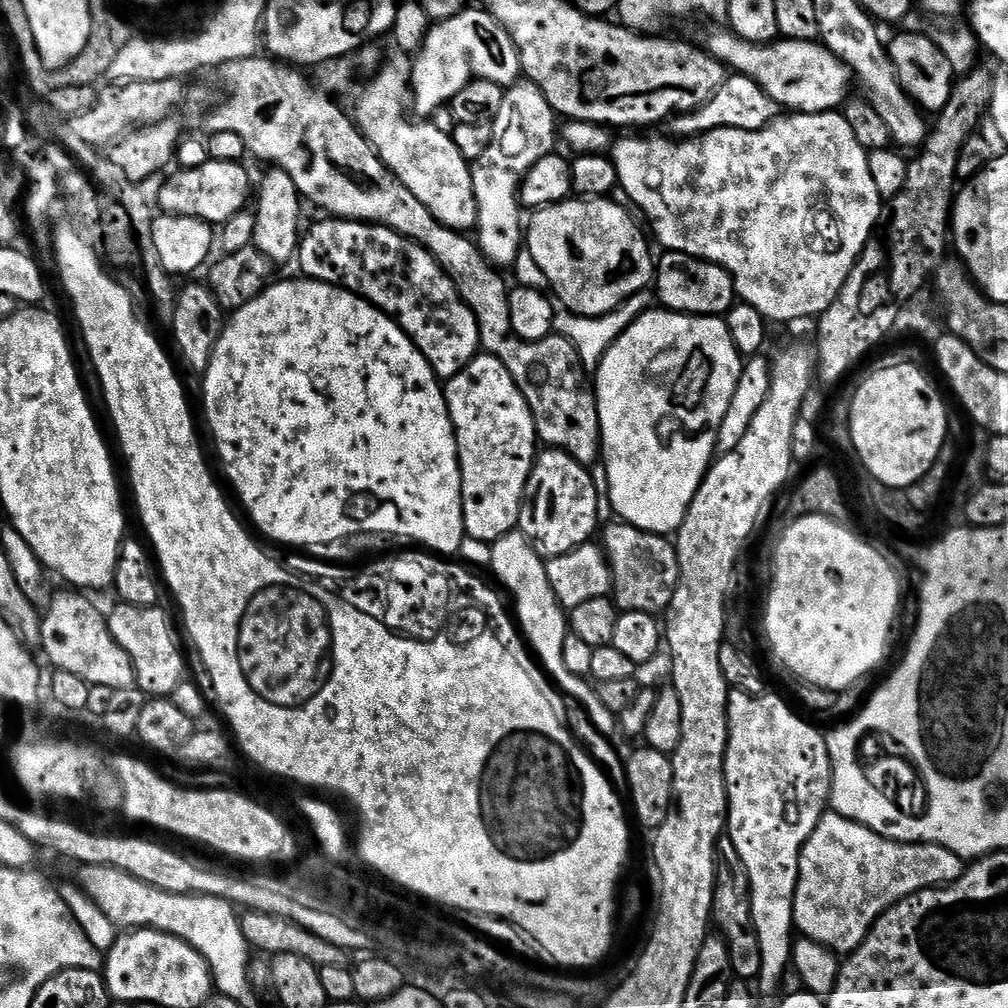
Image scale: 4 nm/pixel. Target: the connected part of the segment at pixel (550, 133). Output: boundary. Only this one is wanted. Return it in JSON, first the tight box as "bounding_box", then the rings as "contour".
{"bounding_box":[471,82,558,270],"contour":[[[517,82],[505,91],[502,107],[498,110],[498,118],[491,122],[494,138],[490,138],[490,147],[486,154],[471,165],[472,181],[474,182],[474,198],[478,206],[478,218],[474,229],[474,239],[480,246],[480,252],[497,269],[508,270],[516,263],[522,251],[522,220],[520,224],[520,184],[524,175],[542,158],[553,155],[555,144],[558,144],[558,113],[546,102],[542,90],[531,82]]]}

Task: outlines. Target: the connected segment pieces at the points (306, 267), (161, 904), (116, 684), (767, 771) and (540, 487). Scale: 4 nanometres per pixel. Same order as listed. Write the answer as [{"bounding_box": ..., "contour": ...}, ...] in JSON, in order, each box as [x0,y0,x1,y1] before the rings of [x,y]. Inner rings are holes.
[{"bounding_box":[298,218,481,382],"contour":[[[324,218],[321,224],[305,231],[300,237],[298,265],[305,277],[323,284],[332,284],[335,288],[345,288],[363,300],[369,300],[380,312],[390,319],[418,346],[418,350],[430,362],[434,374],[447,382],[453,380],[469,362],[481,351],[478,322],[466,302],[460,300],[454,282],[442,270],[442,266],[429,252],[413,240],[390,230],[381,224],[363,224],[360,220],[342,220]]]},{"bounding_box":[78,864,254,1006],"contour":[[[94,864],[79,869],[78,884],[103,914],[120,930],[153,928],[182,938],[212,967],[215,991],[226,998],[234,998],[242,1006],[252,1000],[254,983],[249,976],[250,949],[246,934],[242,934],[240,916],[228,900],[217,896],[187,896],[158,890],[130,874],[106,864]]]},{"bounding_box":[40,590,136,690],"contour":[[[76,590],[64,591],[68,592],[47,601],[48,609],[43,609],[40,622],[40,644],[52,663],[51,667],[74,674],[89,685],[110,686],[113,690],[136,687],[136,671],[130,662],[130,654],[114,642],[105,613],[100,613],[84,597],[87,595]]]},{"bounding_box":[724,690,832,996],"contour":[[[735,690],[728,694],[728,749],[724,759],[724,781],[728,791],[728,822],[726,825],[726,836],[734,842],[734,850],[738,850],[738,858],[742,858],[742,866],[746,866],[750,894],[750,914],[752,915],[752,928],[758,934],[758,946],[762,950],[762,966],[758,977],[760,992],[764,996],[772,996],[780,988],[780,979],[784,971],[789,971],[792,963],[792,945],[794,943],[794,902],[796,901],[796,887],[798,886],[798,874],[800,873],[800,851],[804,843],[814,834],[818,822],[829,811],[830,797],[832,794],[832,763],[828,753],[828,742],[825,733],[819,732],[812,724],[807,724],[786,701],[780,696],[765,694],[762,696],[751,696],[745,692]]]},{"bounding_box":[518,448,602,557],"contour":[[[548,448],[537,455],[524,491],[518,528],[545,557],[561,556],[595,537],[592,535],[596,532],[602,496],[596,493],[596,484],[588,472],[591,471],[585,465],[556,448]]]}]

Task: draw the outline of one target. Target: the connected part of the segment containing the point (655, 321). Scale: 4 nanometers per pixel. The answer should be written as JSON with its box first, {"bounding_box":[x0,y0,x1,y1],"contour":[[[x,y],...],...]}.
{"bounding_box":[594,310,744,536],"contour":[[[649,310],[644,312],[635,320],[630,327],[620,335],[610,346],[610,350],[606,350],[606,354],[602,358],[600,367],[594,372],[594,391],[596,394],[596,405],[598,406],[598,418],[600,419],[600,446],[602,449],[602,465],[604,464],[604,472],[608,475],[608,496],[606,492],[606,500],[612,503],[612,508],[617,512],[619,519],[625,524],[633,524],[635,528],[641,528],[643,532],[657,532],[659,536],[668,536],[679,532],[682,522],[688,513],[690,502],[694,502],[694,494],[698,494],[698,486],[704,481],[704,476],[708,469],[714,463],[714,457],[717,455],[716,439],[718,438],[718,430],[722,426],[722,418],[726,418],[726,410],[730,410],[730,398],[734,398],[734,390],[738,386],[738,378],[744,369],[744,360],[740,352],[734,346],[734,338],[730,338],[730,330],[724,325],[723,319],[719,316],[684,316],[680,312],[669,312],[667,310]]]}

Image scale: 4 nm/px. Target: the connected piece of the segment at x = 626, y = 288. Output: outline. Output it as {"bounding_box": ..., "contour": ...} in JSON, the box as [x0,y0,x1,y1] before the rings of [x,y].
{"bounding_box":[526,202,654,316],"contour":[[[572,202],[565,203],[563,208],[552,204],[545,212],[533,211],[532,221],[526,224],[526,251],[534,254],[534,262],[538,262],[542,274],[546,274],[548,288],[554,296],[556,291],[555,299],[567,311],[577,312],[579,316],[601,316],[613,312],[622,302],[653,283],[654,256],[652,260],[649,237],[640,233],[630,213],[621,214],[620,232],[615,232],[611,222],[604,220],[607,203],[589,204],[592,204],[589,213],[576,213]]]}

